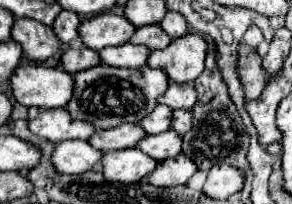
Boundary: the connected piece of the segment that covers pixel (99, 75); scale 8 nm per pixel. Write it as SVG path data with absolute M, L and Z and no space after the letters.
M93 66L81 70L73 76L73 96L67 104L73 120L85 120L95 128L113 128L125 122L137 124L157 106L157 98L167 90L169 78L161 68L113 68L113 66Z

